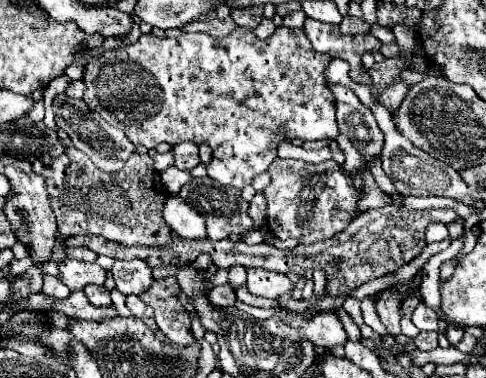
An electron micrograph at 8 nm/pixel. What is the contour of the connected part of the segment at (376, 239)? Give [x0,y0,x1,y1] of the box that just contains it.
[130,204,460,296]

